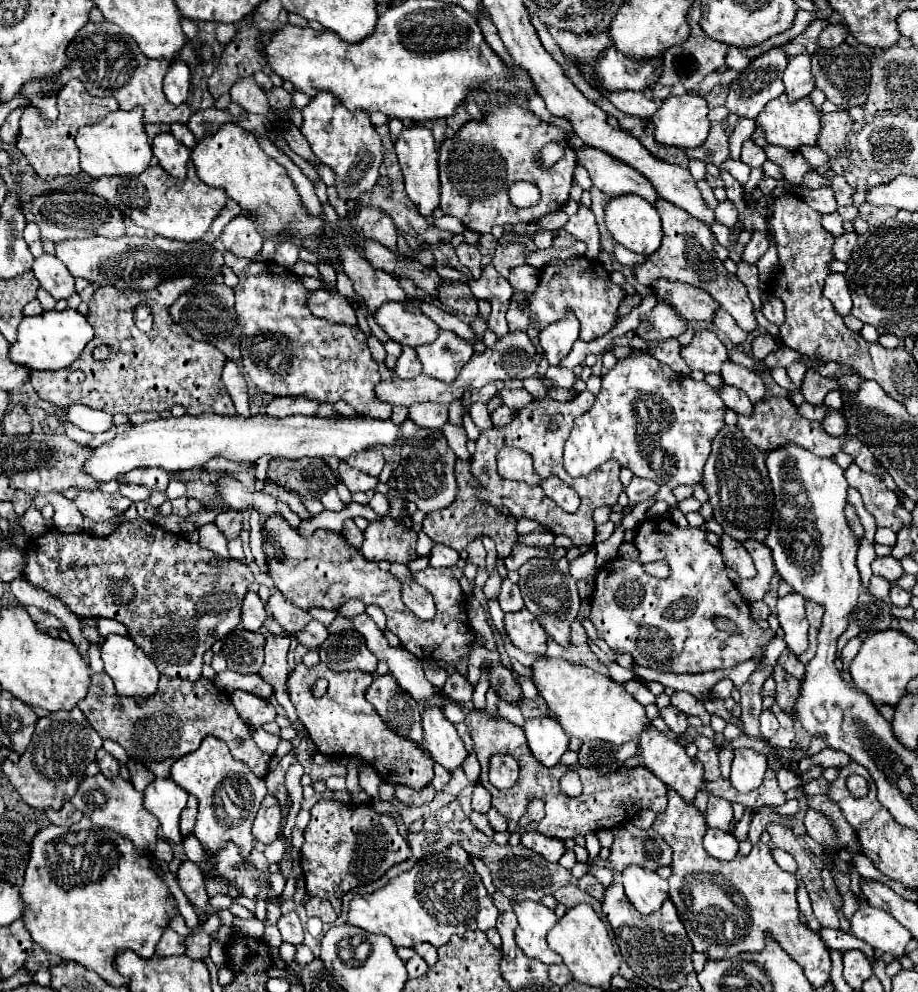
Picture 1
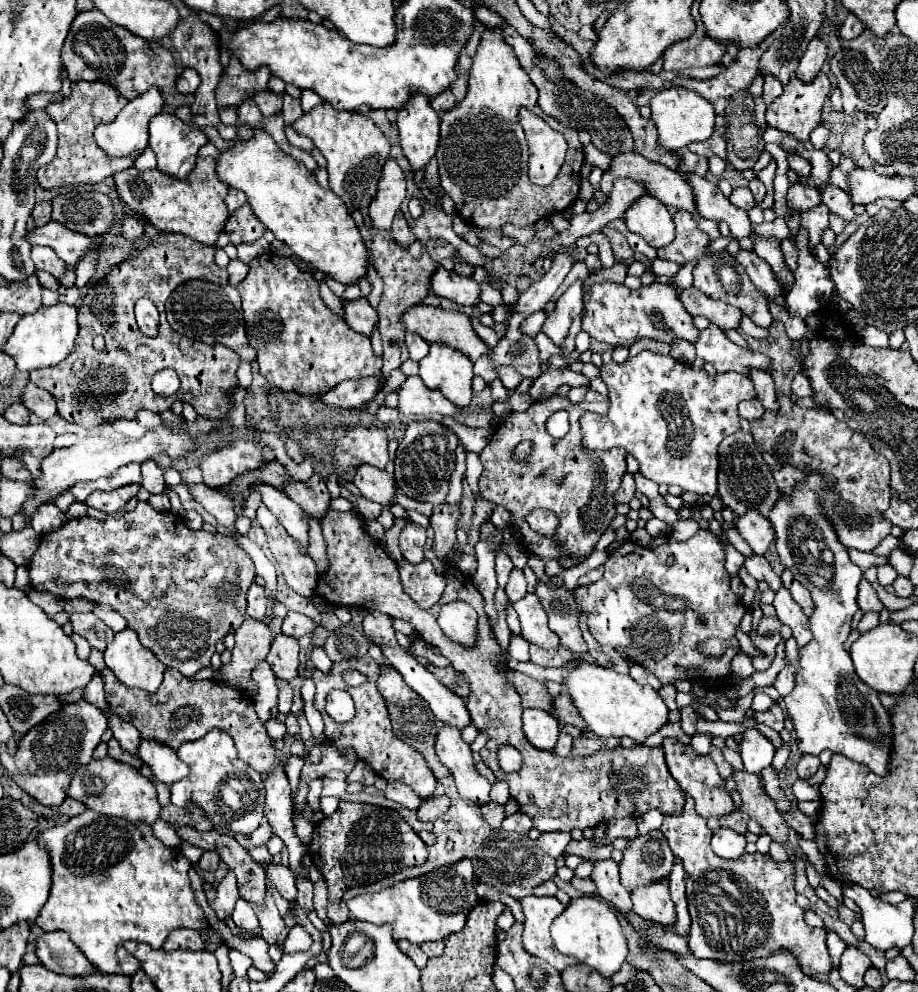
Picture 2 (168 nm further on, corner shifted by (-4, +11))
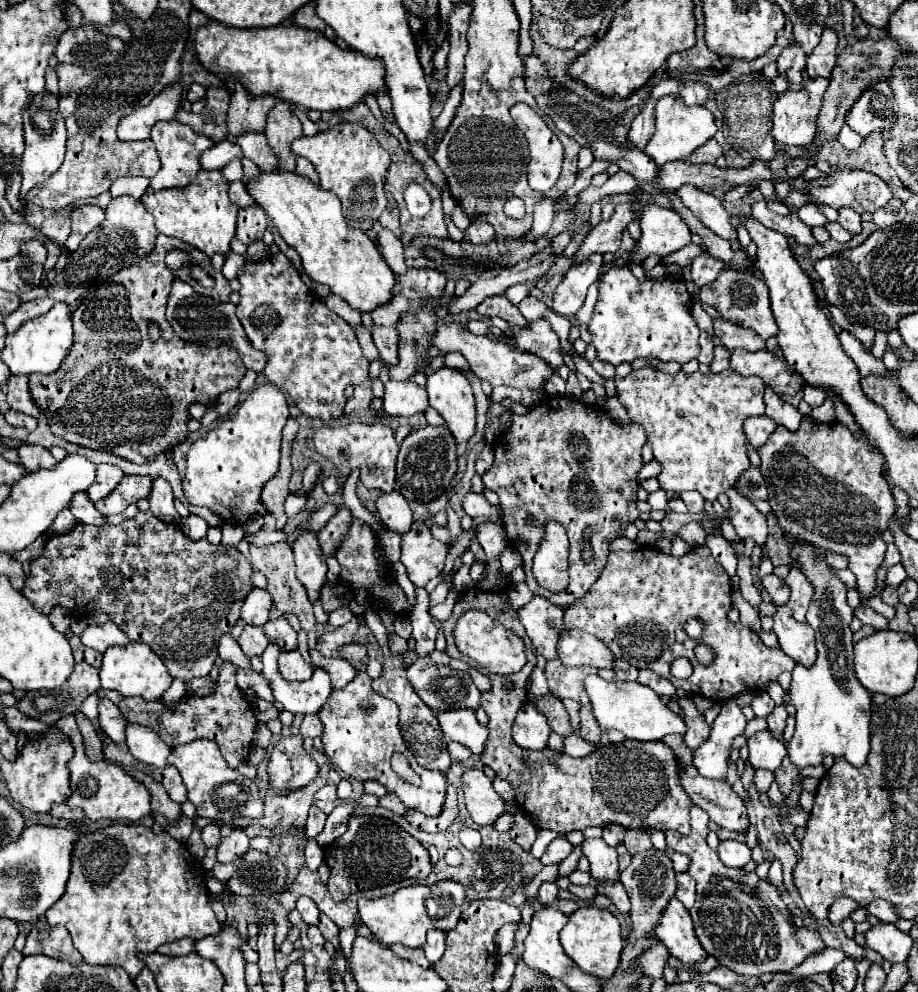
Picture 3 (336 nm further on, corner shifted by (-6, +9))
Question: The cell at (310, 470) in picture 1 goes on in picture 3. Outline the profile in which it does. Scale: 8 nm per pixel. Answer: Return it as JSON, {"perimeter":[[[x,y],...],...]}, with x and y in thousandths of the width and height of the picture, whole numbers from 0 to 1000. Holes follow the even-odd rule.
{"perimeter":[[[371,510],[369,516],[354,528],[354,532],[345,538],[347,542],[347,550],[350,550],[350,556],[354,560],[363,560],[369,552],[369,548],[374,548],[374,540],[378,538],[378,532],[382,530],[382,516],[380,512]]]}

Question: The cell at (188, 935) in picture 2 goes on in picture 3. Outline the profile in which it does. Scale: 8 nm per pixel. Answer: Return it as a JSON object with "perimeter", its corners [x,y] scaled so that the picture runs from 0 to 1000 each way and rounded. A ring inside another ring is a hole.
{"perimeter":[[[199,946],[199,948],[193,948],[193,950],[186,950],[186,952],[175,952],[171,956],[173,962],[180,962],[180,964],[202,964],[202,962],[208,962],[210,960],[210,948],[208,946]]]}

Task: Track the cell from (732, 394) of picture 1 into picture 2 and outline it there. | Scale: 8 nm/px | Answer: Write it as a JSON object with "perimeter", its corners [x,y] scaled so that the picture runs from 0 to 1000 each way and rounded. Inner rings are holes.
{"perimeter":[[[818,401],[818,403],[812,403],[805,407],[805,419],[812,423],[825,423],[831,419],[831,415],[833,415],[833,411],[829,409],[829,405],[825,401]]]}

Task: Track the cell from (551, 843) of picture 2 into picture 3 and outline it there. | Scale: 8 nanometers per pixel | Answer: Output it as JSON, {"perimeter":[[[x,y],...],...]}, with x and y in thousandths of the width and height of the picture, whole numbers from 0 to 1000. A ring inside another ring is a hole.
{"perimeter":[[[609,843],[609,845],[605,845],[605,847],[596,853],[589,869],[592,869],[594,873],[596,873],[596,871],[609,871],[609,869],[615,867],[622,859],[624,859],[624,851],[620,851],[613,843]]]}

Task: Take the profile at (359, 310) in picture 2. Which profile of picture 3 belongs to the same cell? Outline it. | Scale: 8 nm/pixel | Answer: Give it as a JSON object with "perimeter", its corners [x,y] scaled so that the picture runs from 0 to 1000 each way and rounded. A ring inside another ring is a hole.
{"perimeter":[[[406,329],[406,345],[419,367],[430,367],[430,363],[435,363],[432,357],[435,337],[430,335],[430,329]]]}

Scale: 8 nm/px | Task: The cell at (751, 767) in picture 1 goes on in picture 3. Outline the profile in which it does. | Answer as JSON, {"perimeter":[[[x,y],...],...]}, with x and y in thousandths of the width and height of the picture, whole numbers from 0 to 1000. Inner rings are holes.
{"perimeter":[[[838,736],[820,740],[814,752],[816,752],[816,768],[822,774],[833,774],[844,778],[851,772],[851,766],[857,762],[855,750],[846,746]]]}

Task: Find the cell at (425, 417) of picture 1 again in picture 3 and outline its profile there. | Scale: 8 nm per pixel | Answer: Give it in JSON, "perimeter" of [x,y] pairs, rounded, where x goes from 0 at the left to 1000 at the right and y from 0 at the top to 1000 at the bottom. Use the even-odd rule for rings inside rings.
{"perimeter":[[[450,383],[419,385],[419,397],[415,403],[417,403],[417,413],[424,419],[450,419],[467,409],[465,393],[452,387]]]}

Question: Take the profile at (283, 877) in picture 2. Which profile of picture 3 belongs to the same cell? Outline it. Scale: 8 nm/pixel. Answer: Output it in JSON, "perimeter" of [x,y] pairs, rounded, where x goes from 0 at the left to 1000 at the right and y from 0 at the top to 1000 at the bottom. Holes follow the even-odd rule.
{"perimeter":[[[326,905],[324,907],[324,917],[328,919],[330,927],[337,931],[337,933],[345,933],[347,931],[347,921],[350,917],[345,915],[345,911],[339,907],[339,905]]]}

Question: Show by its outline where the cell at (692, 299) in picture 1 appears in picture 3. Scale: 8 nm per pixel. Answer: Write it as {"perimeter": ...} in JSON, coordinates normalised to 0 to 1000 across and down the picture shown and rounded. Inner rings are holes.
{"perimeter":[[[779,323],[779,339],[785,341],[788,349],[798,355],[803,351],[807,353],[833,353],[833,343],[829,343],[829,339],[825,339],[818,331],[809,331],[805,327],[796,327],[794,323]]]}

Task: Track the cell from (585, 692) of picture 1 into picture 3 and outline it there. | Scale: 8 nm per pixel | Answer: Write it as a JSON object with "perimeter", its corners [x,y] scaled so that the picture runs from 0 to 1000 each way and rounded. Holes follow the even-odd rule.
{"perimeter":[[[639,681],[637,696],[644,704],[646,720],[655,736],[674,736],[690,746],[720,746],[727,740],[746,738],[746,728],[740,720],[731,718],[722,706],[696,688],[659,688],[655,681]]]}

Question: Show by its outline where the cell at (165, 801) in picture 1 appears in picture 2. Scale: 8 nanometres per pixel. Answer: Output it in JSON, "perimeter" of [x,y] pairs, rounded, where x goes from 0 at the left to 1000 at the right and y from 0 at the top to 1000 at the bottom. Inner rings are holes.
{"perimeter":[[[156,746],[151,752],[151,764],[167,776],[169,788],[175,788],[180,792],[186,792],[206,782],[206,772],[199,770],[193,760],[180,750]]]}

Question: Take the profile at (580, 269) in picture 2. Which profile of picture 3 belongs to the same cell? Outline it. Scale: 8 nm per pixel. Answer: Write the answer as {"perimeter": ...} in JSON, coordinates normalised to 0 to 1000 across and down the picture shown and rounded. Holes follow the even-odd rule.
{"perimeter":[[[596,323],[576,325],[576,329],[572,329],[572,331],[559,329],[559,339],[561,339],[561,345],[568,353],[585,357],[594,365],[598,365],[602,371],[613,369],[609,341],[600,333],[600,327]]]}

